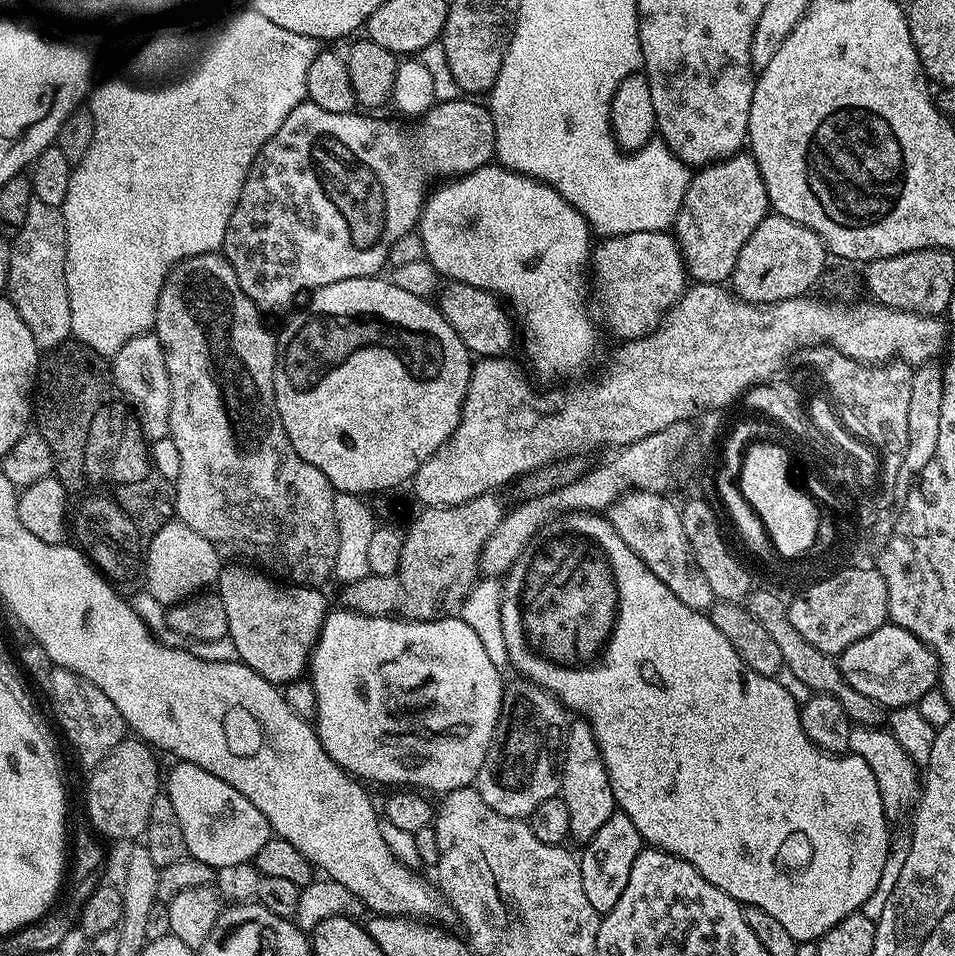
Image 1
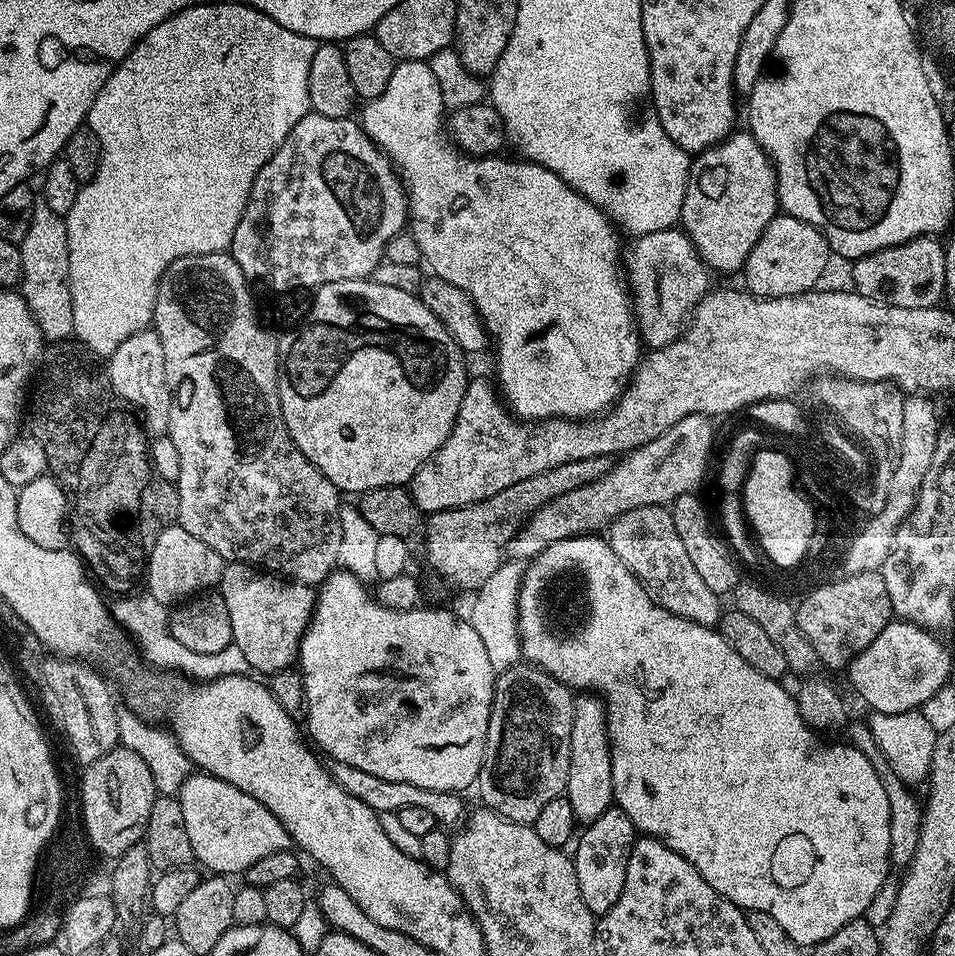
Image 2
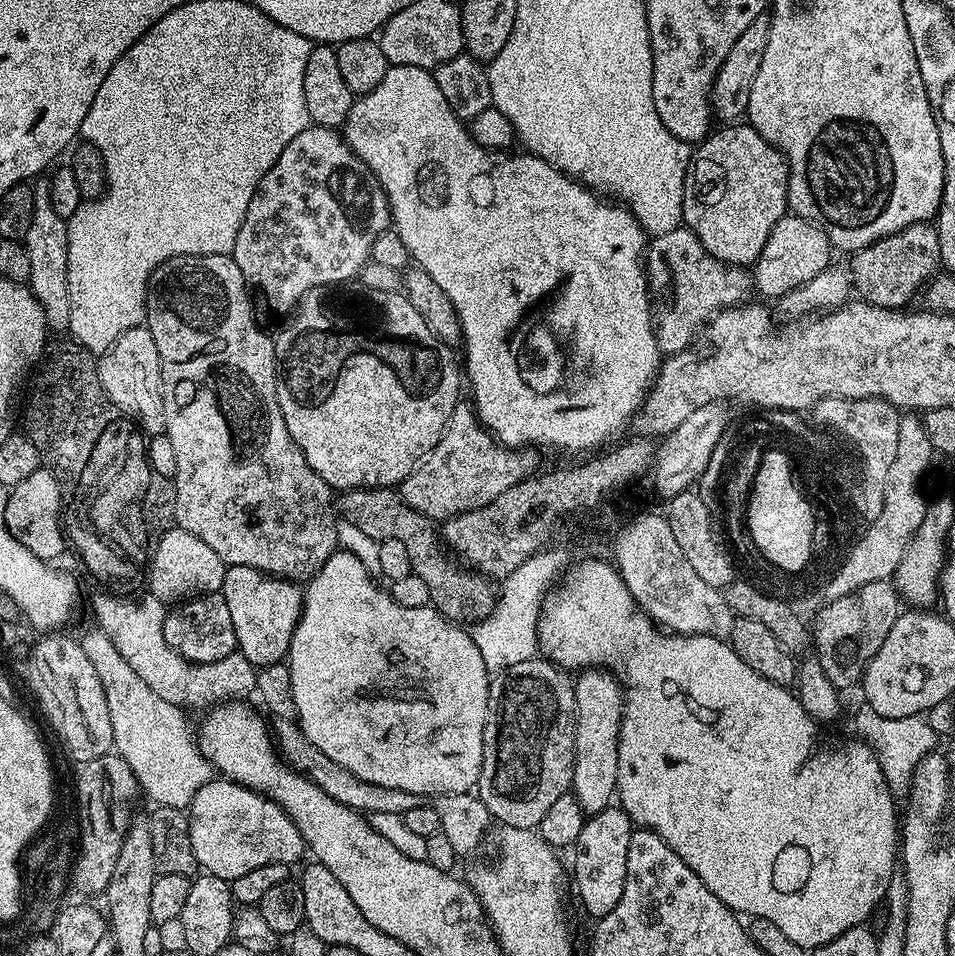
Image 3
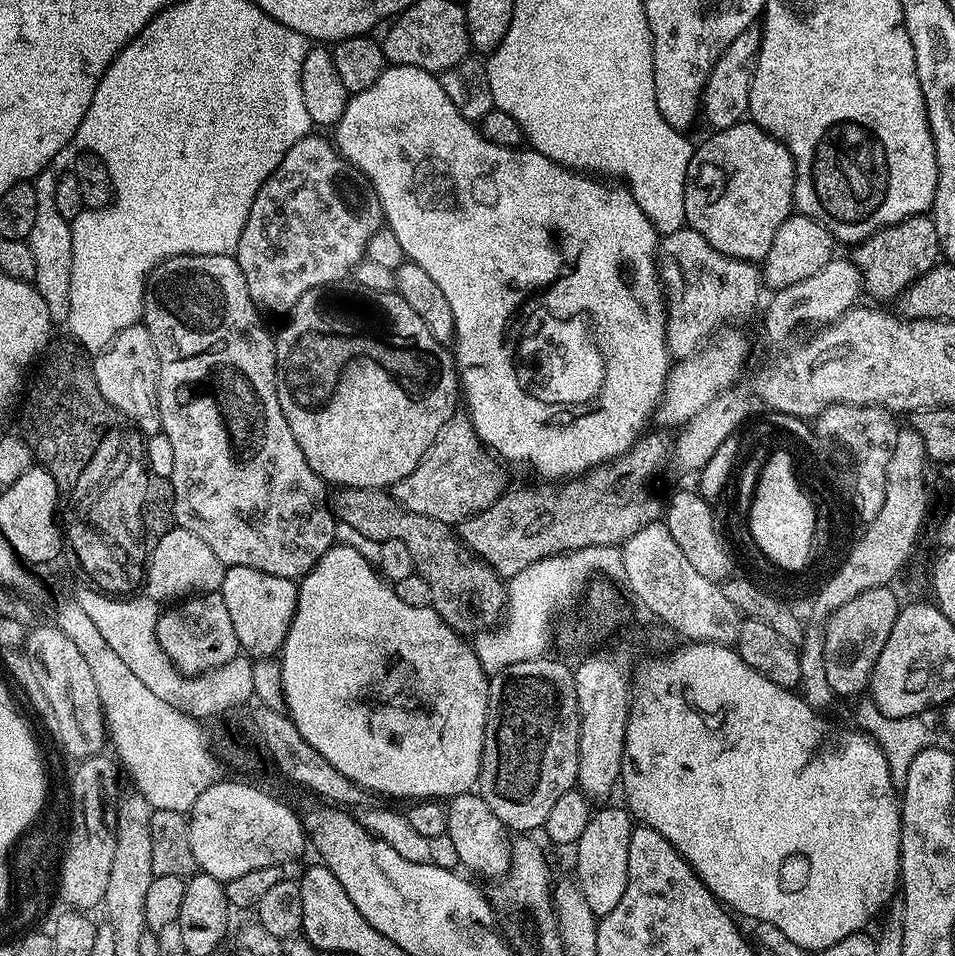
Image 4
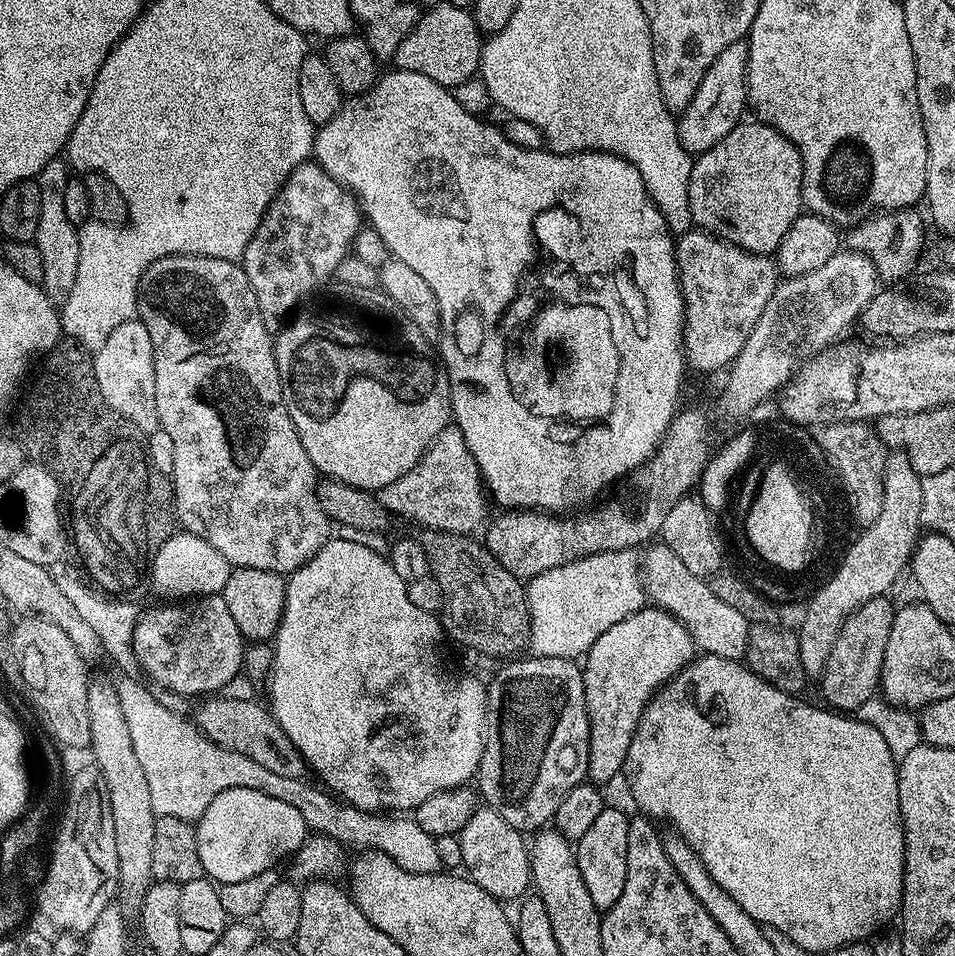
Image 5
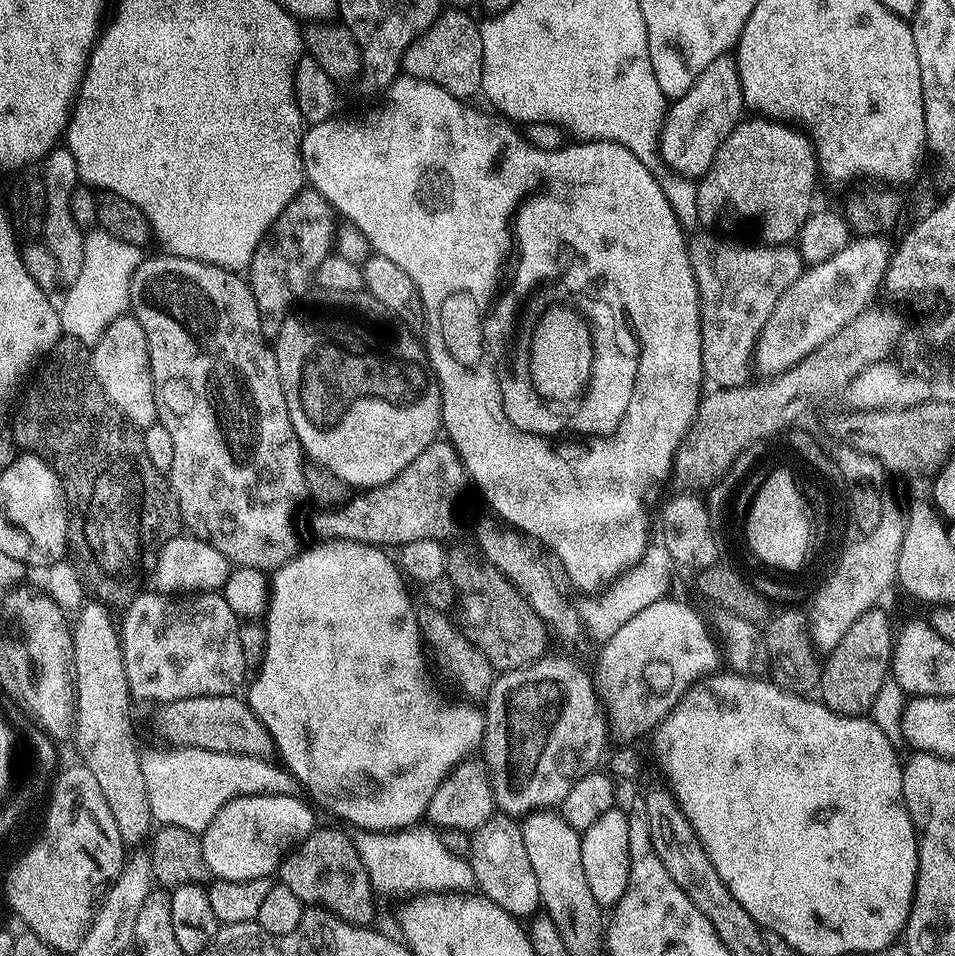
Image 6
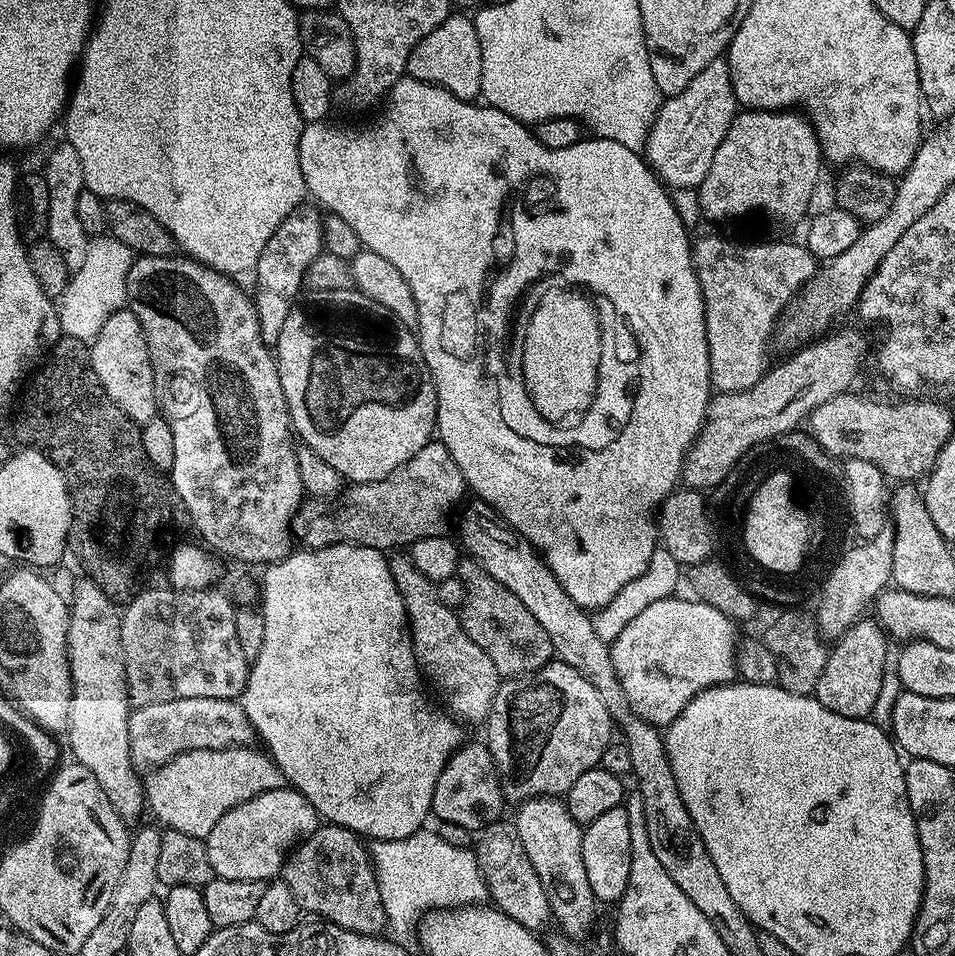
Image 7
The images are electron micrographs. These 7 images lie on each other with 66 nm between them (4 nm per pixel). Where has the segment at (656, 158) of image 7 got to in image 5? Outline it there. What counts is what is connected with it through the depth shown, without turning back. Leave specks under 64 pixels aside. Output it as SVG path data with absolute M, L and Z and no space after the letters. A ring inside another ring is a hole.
M743 39L730 42L730 46L726 46L726 50L718 54L718 58L714 58L702 78L702 86L698 86L694 98L690 98L683 112L679 113L680 144L690 154L710 150L710 146L722 142L722 138L726 138L726 134L730 134L730 130L734 130L734 126L741 123L743 116L740 115L743 114L744 108L746 112L747 104L748 42Z

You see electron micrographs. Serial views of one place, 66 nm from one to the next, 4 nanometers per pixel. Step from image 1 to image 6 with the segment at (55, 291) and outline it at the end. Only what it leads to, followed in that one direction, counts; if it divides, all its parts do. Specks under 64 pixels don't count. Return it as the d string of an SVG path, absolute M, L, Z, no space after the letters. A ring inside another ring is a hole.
M57 146L42 161L42 179L46 186L46 218L42 242L50 250L56 263L56 275L59 283L70 286L82 274L82 254L84 253L85 229L74 222L74 214L70 214L70 194L74 194L77 184L81 183L78 174L78 162L74 162L74 154L66 146Z

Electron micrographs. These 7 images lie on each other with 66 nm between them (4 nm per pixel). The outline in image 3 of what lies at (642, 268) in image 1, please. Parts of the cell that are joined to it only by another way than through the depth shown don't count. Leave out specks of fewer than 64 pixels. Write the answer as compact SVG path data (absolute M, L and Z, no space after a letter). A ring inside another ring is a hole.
M683 226L655 237L646 252L648 287L654 301L656 341L661 353L686 350L704 325L726 308L735 308L749 299L754 281L743 267L723 264L698 242L698 238Z

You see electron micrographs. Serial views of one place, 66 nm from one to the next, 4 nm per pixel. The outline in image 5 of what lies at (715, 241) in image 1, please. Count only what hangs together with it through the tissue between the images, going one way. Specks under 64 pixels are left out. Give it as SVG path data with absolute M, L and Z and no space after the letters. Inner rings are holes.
M741 122L710 150L699 153L690 170L690 214L697 229L759 256L772 256L786 230L802 215L800 151L769 124Z

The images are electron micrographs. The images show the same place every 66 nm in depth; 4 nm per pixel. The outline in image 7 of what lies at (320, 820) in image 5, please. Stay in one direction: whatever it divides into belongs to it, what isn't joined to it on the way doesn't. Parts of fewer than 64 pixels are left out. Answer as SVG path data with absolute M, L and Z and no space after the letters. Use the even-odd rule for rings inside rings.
M256 746L183 752L153 772L156 773L146 780L146 804L150 812L161 820L161 825L168 824L164 826L171 831L201 838L207 838L218 818L234 806L286 784L280 767L267 751ZM421 830L410 834L405 840L374 840L370 844L372 868L376 871L376 881L380 887L380 897L384 903L384 915L387 923L400 932L408 932L417 927L418 921L429 910L463 908L466 904L479 904L489 899L488 887L476 861L472 848L450 846L442 842L439 831Z

